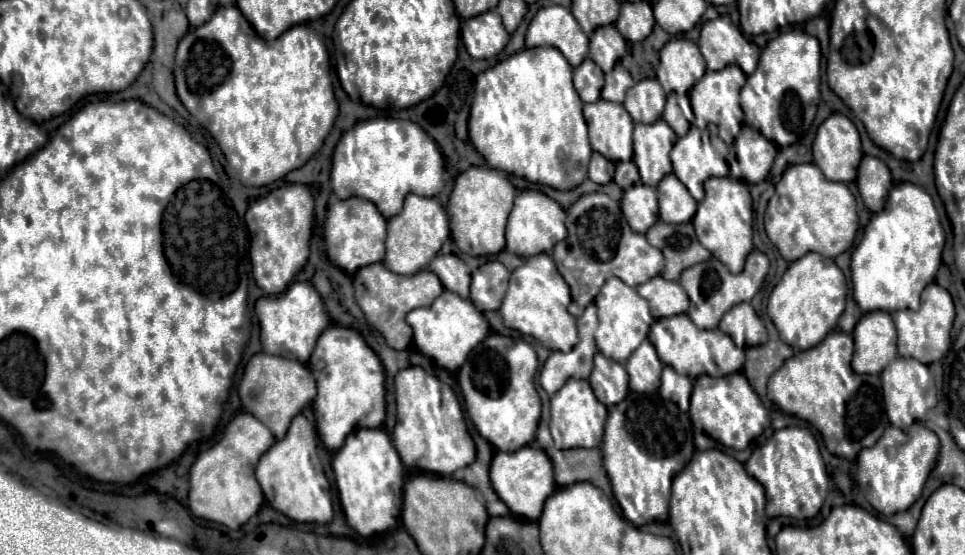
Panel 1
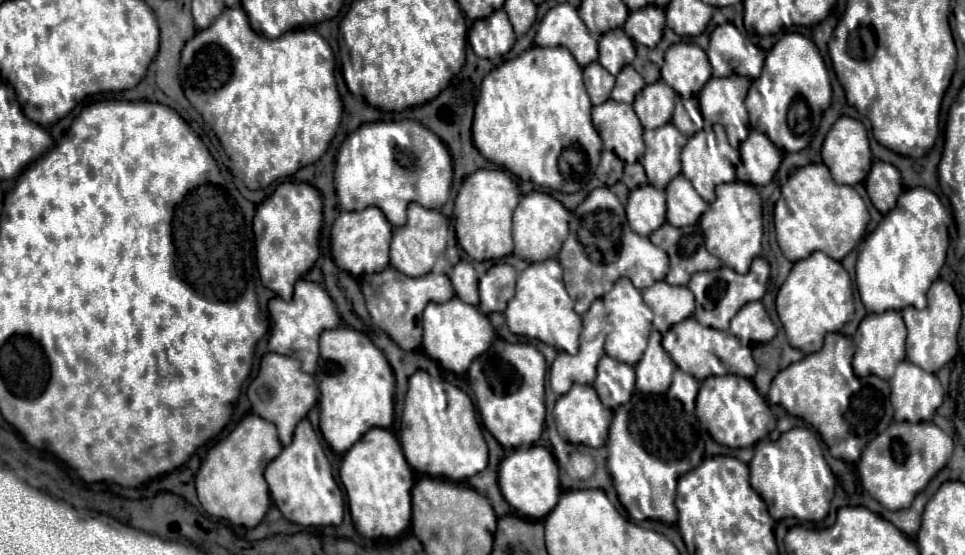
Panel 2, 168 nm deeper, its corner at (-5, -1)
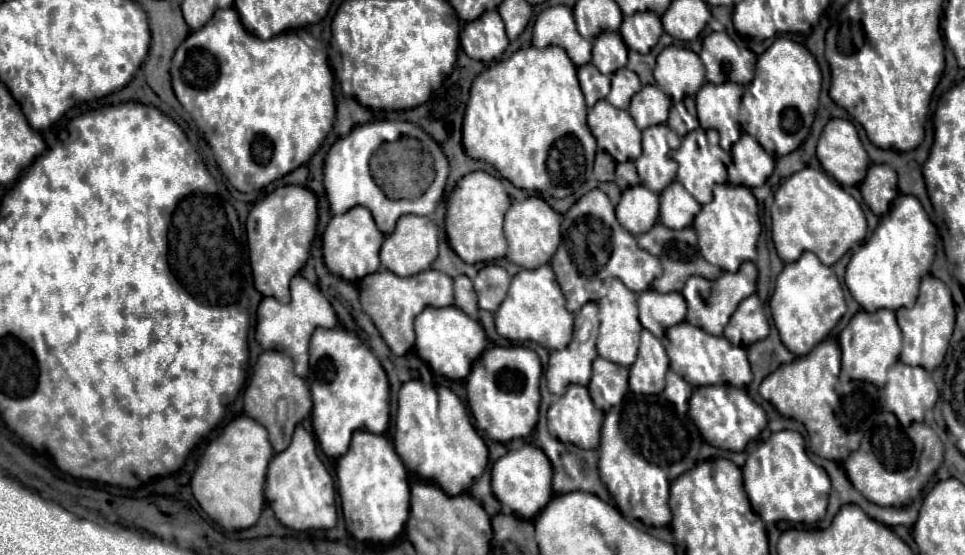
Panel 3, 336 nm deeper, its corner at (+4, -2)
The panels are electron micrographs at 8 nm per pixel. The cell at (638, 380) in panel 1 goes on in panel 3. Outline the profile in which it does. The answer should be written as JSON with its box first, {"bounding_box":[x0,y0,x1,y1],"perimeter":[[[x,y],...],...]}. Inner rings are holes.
{"bounding_box":[630,329,668,395],"perimeter":[[[642,329],[638,359],[630,367],[630,389],[642,395],[662,393],[666,371],[668,355],[662,343],[650,331]]]}

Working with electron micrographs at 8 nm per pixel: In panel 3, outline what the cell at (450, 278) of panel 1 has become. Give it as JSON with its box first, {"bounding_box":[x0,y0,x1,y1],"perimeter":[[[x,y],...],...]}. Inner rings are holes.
{"bounding_box":[454,275,478,317],"perimeter":[[[458,275],[454,279],[454,305],[464,309],[470,317],[478,317],[478,299],[472,287],[472,281],[466,275]]]}

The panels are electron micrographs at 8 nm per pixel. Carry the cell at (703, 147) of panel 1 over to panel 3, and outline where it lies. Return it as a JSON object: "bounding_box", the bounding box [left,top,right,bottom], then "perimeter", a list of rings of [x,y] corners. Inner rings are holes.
{"bounding_box":[676,128,731,205],"perimeter":[[[698,128],[688,133],[682,139],[680,149],[676,149],[676,163],[678,163],[676,181],[680,181],[684,189],[702,205],[712,201],[714,185],[727,181],[727,168],[731,162],[731,154],[720,147],[719,140],[720,137],[716,130]]]}

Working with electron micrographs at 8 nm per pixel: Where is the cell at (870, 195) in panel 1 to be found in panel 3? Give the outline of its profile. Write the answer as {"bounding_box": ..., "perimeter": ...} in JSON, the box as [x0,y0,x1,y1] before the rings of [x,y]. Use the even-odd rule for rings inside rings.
{"bounding_box":[860,165,898,215],"perimeter":[[[870,165],[866,179],[860,183],[860,193],[874,215],[884,215],[898,195],[896,171],[890,165]]]}

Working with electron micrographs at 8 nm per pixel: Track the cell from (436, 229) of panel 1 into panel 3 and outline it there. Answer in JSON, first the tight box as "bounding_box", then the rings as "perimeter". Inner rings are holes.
{"bounding_box":[380,215,438,277],"perimeter":[[[418,215],[400,217],[396,229],[390,235],[386,235],[384,245],[380,249],[382,267],[396,273],[398,277],[410,277],[412,273],[428,269],[436,257],[438,257],[438,227],[430,217],[418,217]]]}

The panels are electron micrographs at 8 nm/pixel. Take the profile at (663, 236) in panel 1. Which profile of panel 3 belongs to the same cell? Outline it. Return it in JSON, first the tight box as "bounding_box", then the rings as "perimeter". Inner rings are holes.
{"bounding_box":[638,223,722,293],"perimeter":[[[656,223],[648,233],[642,233],[638,237],[638,245],[642,249],[646,249],[648,253],[656,255],[662,263],[662,277],[658,277],[656,281],[652,281],[652,287],[660,293],[670,293],[670,291],[682,291],[686,279],[690,275],[700,275],[700,277],[706,277],[706,279],[718,279],[722,269],[716,267],[716,265],[710,265],[708,261],[704,261],[704,257],[700,257],[700,251],[698,251],[698,241],[696,241],[696,231],[692,227],[686,227],[686,229],[680,229],[680,231],[674,231],[674,229],[668,229],[664,227],[662,223]]]}

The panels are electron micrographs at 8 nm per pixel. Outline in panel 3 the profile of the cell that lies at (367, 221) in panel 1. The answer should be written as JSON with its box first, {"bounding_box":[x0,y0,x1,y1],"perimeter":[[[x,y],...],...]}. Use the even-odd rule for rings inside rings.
{"bounding_box":[322,207,384,281],"perimeter":[[[352,207],[348,213],[334,215],[324,229],[322,235],[322,253],[324,253],[324,263],[326,267],[334,273],[340,275],[346,281],[360,281],[368,273],[376,273],[380,267],[380,247],[382,247],[384,235],[372,221],[372,213],[364,207]]]}

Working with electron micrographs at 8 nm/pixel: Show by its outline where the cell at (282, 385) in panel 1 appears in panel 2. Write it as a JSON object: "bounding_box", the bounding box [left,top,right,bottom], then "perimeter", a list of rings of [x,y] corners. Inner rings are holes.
{"bounding_box":[247,352,319,446],"perimeter":[[[273,352],[263,356],[259,374],[247,388],[247,398],[253,406],[253,412],[277,426],[279,440],[283,446],[291,444],[297,422],[303,420],[307,412],[317,404],[317,394],[319,394],[319,388],[315,378],[301,370],[301,362],[297,358],[281,356]]]}

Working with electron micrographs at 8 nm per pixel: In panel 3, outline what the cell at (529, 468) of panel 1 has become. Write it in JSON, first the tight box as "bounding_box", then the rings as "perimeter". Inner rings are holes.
{"bounding_box":[492,445,552,519],"perimeter":[[[524,445],[522,449],[508,451],[504,457],[500,457],[492,467],[492,493],[518,517],[534,519],[552,499],[552,465],[544,451]]]}

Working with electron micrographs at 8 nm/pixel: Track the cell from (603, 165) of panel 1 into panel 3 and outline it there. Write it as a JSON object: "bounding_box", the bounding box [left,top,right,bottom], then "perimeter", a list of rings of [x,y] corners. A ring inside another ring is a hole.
{"bounding_box":[594,151,616,181],"perimeter":[[[598,151],[596,153],[596,161],[594,161],[594,177],[598,181],[614,181],[614,169],[616,169],[616,161],[604,153],[604,151]]]}

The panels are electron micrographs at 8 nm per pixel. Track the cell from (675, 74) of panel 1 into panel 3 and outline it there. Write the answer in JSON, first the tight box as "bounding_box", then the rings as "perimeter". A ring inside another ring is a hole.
{"bounding_box":[654,47,704,99],"perimeter":[[[664,47],[654,67],[656,85],[672,99],[694,97],[704,83],[704,65],[700,57],[686,47]]]}

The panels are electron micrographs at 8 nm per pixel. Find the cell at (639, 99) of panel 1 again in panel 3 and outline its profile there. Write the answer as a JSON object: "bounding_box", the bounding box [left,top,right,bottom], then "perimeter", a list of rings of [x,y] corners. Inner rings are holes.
{"bounding_box":[628,85,670,129],"perimeter":[[[646,85],[640,89],[640,93],[636,93],[636,97],[632,97],[628,113],[636,121],[638,129],[646,129],[652,125],[666,123],[670,105],[670,97],[660,87]]]}

